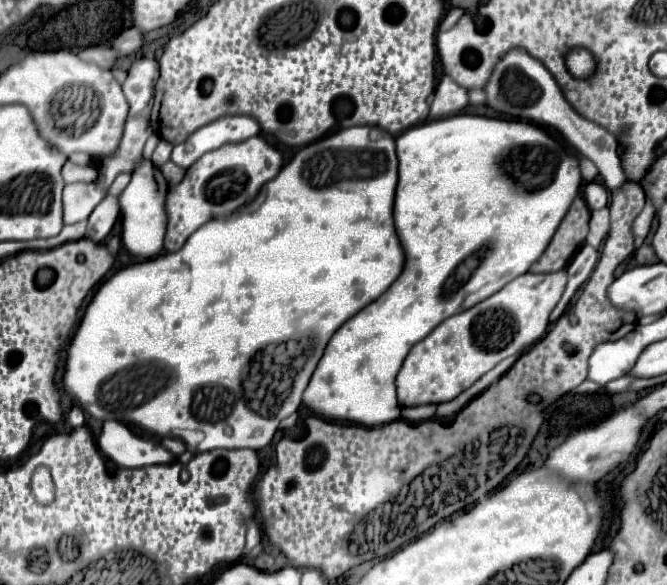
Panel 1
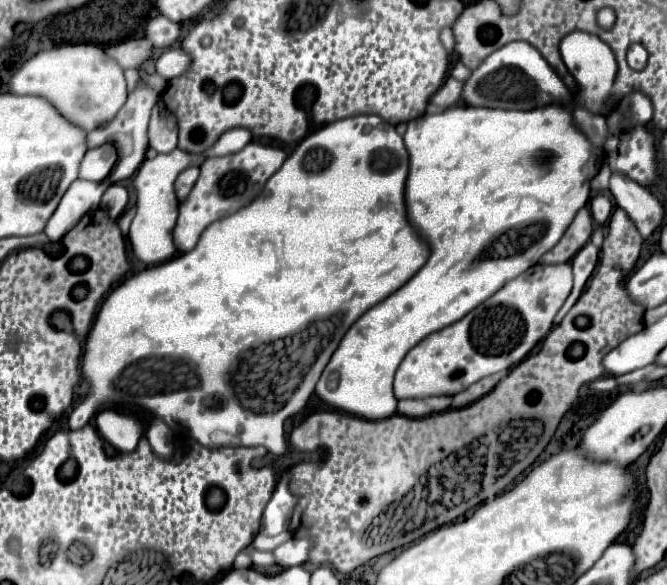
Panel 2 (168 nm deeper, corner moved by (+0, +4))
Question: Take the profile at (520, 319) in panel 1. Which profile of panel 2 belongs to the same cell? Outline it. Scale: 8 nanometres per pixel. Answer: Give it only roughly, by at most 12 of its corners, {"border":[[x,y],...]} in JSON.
{"border":[[537,264],[409,350],[395,398],[455,396],[517,366],[567,300]]}

